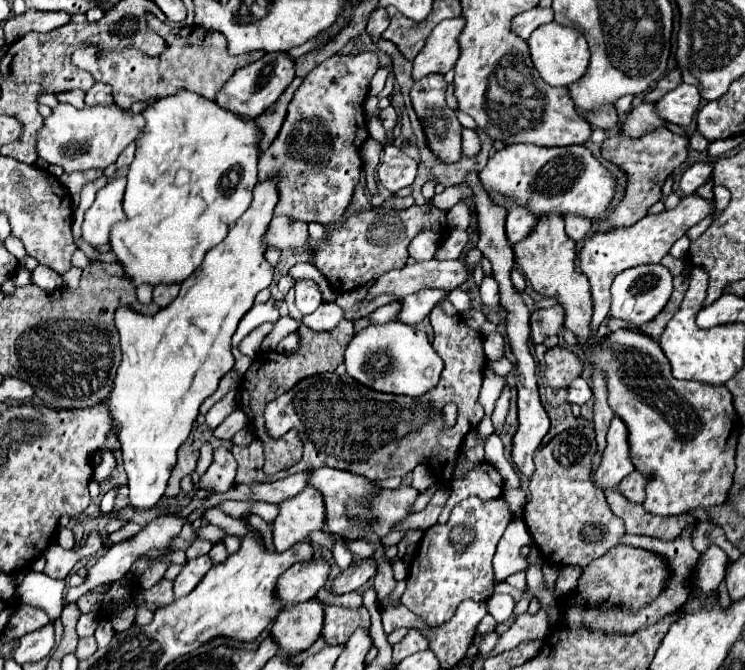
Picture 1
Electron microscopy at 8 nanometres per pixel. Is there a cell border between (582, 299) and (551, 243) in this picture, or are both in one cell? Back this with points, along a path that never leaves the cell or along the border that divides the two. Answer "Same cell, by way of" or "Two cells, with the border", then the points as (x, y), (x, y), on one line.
Same cell, by way of (566, 271)

